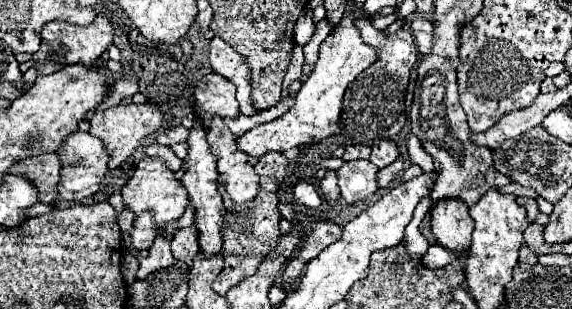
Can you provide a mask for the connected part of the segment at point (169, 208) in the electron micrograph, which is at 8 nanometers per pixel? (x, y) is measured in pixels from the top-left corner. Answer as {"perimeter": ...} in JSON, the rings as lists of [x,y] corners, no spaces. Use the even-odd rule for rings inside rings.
{"perimeter":[[[144,158],[134,176],[128,180],[128,184],[122,188],[124,206],[134,214],[140,216],[144,212],[150,212],[156,226],[164,226],[164,222],[174,222],[184,214],[184,208],[188,204],[186,190],[182,190],[182,184],[174,178],[174,172],[170,172],[162,160],[158,158]]]}

